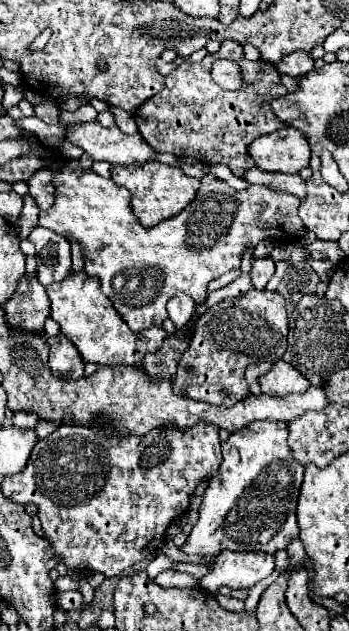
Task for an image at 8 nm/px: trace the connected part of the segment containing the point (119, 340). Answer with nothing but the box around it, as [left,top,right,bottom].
[45,272,169,366]

